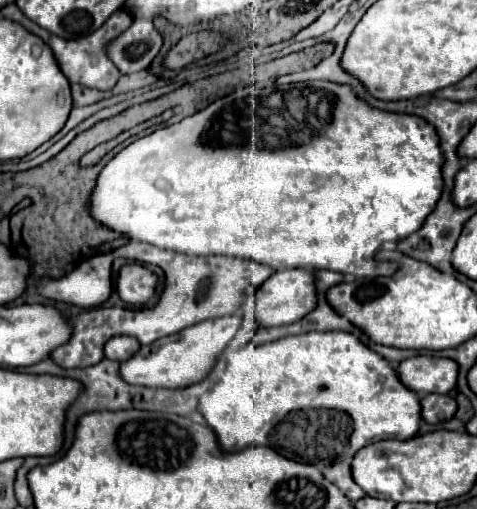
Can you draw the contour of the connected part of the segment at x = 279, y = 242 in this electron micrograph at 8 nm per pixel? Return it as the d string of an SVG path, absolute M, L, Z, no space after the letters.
M307 81L307 83L293 83L285 87L265 87L255 89L247 85L237 89L217 101L213 101L207 109L185 117L183 121L169 125L165 129L157 129L147 137L141 137L119 151L97 175L95 187L89 195L87 213L103 227L117 231L121 237L129 241L149 243L167 251L177 251L185 255L209 257L209 255L227 255L227 257L241 257L261 265L277 269L327 269L337 273L349 273L355 277L375 277L377 261L373 259L377 247L385 241L401 241L407 235L415 233L425 217L433 211L443 179L441 179L441 165L443 155L439 147L439 137L435 129L415 115L399 115L387 113L369 107L367 103L359 101L347 85L337 85L331 81Z

